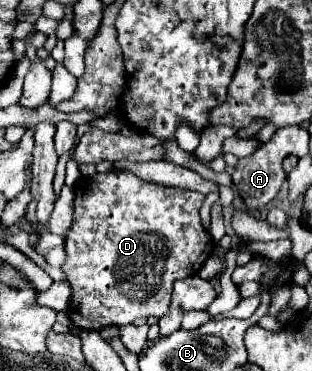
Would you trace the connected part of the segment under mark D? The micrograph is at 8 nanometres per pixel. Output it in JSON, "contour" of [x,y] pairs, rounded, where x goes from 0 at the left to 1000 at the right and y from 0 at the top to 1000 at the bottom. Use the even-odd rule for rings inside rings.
{"contour":[[[397,456],[256,477],[237,520],[237,606],[212,633],[212,709],[199,720],[231,774],[218,827],[231,871],[256,887],[327,887],[340,876],[410,876],[442,854],[519,854],[545,827],[558,757],[628,741],[679,687],[686,650],[641,601],[654,526],[474,493]]]}

